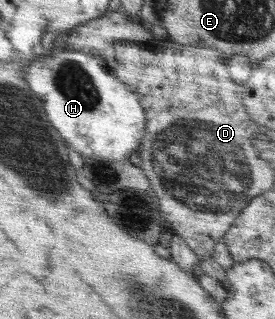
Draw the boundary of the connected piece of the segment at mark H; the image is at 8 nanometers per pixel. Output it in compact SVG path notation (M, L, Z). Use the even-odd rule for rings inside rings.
M69 43L69 45L72 45L72 49L56 50L56 52L52 53L52 55L47 57L45 60L34 60L26 65L26 70L24 70L24 79L26 79L28 87L41 100L43 100L47 118L50 123L54 125L54 129L60 133L60 137L66 141L66 145L68 145L70 149L74 149L74 151L76 151L76 153L80 153L82 157L96 156L110 161L129 160L130 155L132 155L132 153L136 153L136 151L138 151L138 147L140 147L140 143L142 143L142 137L144 137L145 127L147 124L147 114L149 112L145 111L145 109L140 105L139 94L132 91L132 87L130 87L130 85L121 82L114 74L113 70L106 68L104 61L99 54L85 50L76 50L76 46L72 43Z

